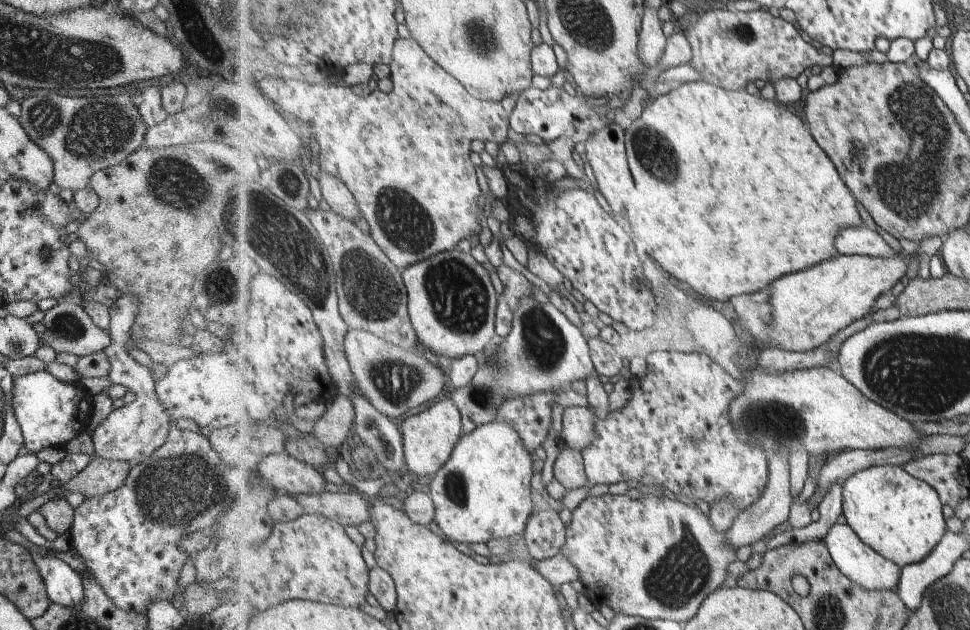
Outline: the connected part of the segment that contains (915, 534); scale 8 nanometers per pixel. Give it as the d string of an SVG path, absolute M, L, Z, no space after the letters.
M875 465L855 472L843 485L843 511L847 523L873 550L899 568L925 561L948 532L944 504L937 490L909 474L901 465Z

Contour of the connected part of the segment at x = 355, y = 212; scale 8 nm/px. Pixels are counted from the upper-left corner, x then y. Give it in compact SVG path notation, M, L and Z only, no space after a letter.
M322 169L317 174L317 178L322 191L322 197L332 211L342 218L347 218L347 220L351 221L355 220L355 218L362 218L352 191L349 190L347 184L341 178L333 174L327 174Z

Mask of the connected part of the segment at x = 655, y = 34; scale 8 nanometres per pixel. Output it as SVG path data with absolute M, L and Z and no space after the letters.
M649 4L645 6L645 26L641 32L641 60L649 66L655 66L661 60L661 54L668 46L668 38L663 34L663 23L659 20L658 10Z

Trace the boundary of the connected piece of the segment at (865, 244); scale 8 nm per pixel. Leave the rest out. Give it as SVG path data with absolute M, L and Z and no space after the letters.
M865 224L847 226L836 239L838 255L893 256L895 250L887 240Z

